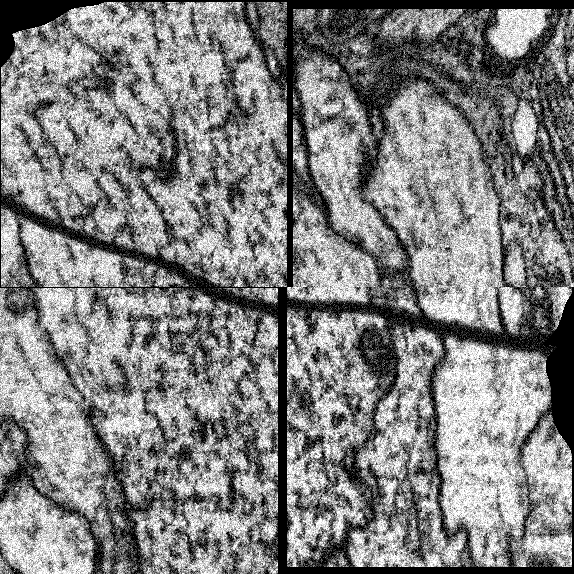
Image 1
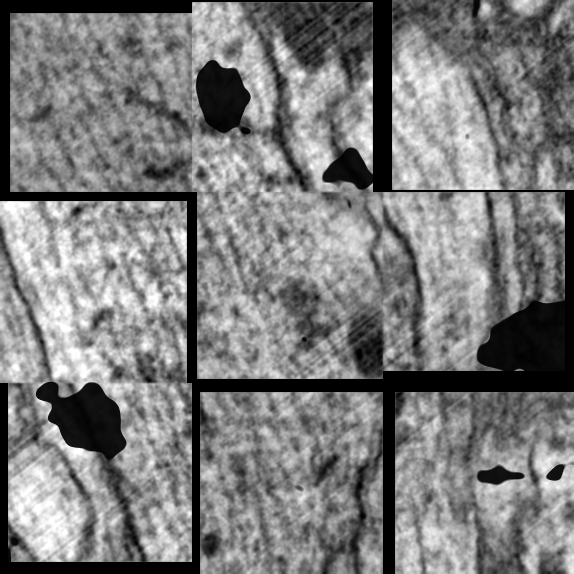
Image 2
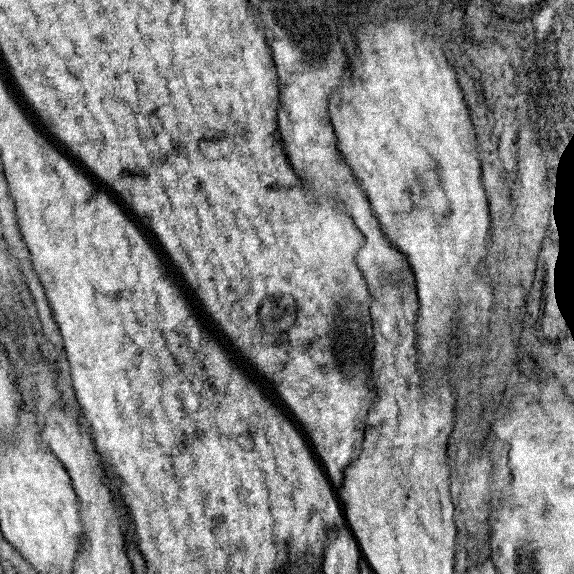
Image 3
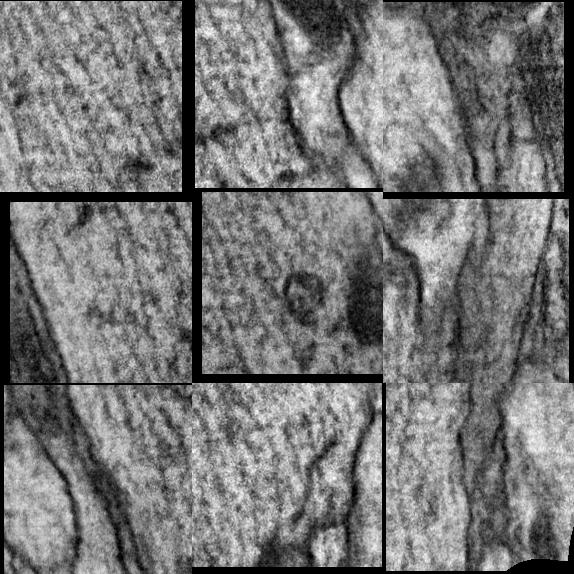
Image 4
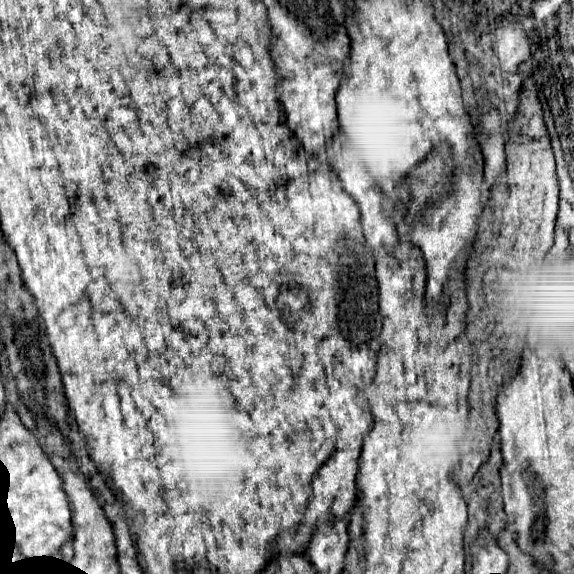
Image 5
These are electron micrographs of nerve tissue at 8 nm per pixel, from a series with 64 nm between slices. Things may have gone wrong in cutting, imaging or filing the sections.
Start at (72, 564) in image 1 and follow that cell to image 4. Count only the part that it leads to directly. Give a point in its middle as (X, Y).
(36, 515)

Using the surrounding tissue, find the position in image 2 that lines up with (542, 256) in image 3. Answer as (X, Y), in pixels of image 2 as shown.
(539, 239)

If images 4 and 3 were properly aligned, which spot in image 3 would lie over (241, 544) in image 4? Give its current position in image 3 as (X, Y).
(257, 542)

